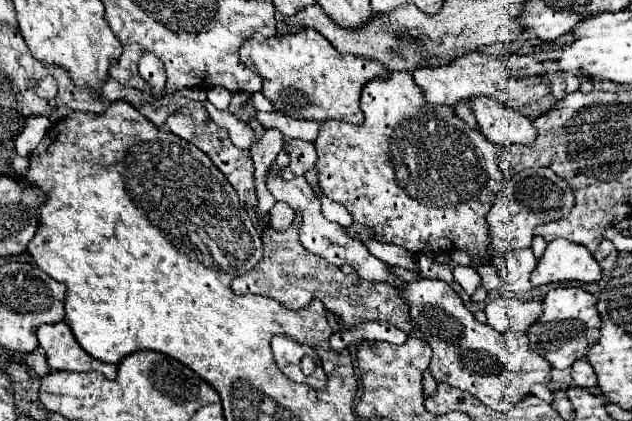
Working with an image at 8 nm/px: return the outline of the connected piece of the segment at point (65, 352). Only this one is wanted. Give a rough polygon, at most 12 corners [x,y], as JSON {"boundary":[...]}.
{"boundary":[[65,321],[41,325],[39,345],[51,369],[99,371],[115,379],[117,365],[83,351]]}

